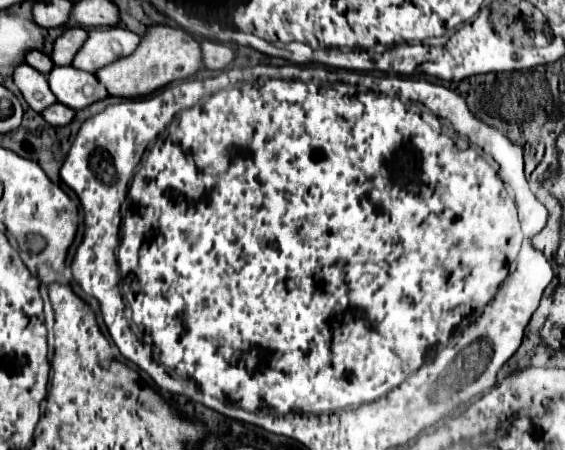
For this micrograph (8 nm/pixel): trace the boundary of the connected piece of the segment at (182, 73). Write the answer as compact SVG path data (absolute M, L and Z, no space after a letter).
M156 25L142 37L138 49L132 55L122 57L112 65L106 65L96 73L96 77L106 85L108 93L114 97L142 97L154 93L156 89L172 81L188 79L196 75L198 69L202 69L200 41L184 29Z

